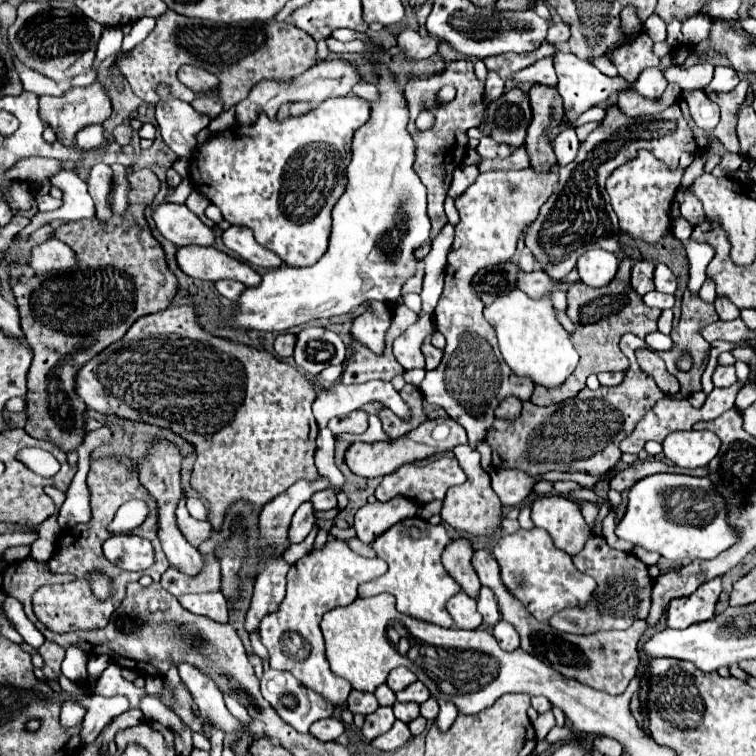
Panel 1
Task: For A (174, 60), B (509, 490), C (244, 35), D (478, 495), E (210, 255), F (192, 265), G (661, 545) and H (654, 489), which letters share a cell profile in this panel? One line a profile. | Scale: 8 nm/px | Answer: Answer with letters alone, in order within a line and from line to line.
A C
B
D
E F
G H

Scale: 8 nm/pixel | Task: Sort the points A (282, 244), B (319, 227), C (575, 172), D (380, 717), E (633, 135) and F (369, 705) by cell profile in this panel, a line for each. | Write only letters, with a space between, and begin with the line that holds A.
A B
C E
D
F

